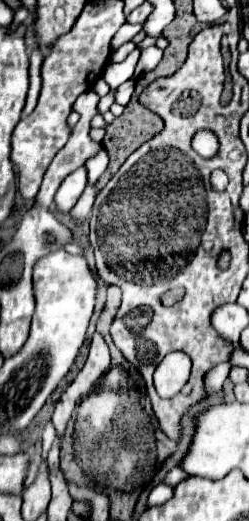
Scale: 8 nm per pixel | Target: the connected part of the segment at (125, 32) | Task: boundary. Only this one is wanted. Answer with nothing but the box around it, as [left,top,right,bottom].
[109,23,141,55]

